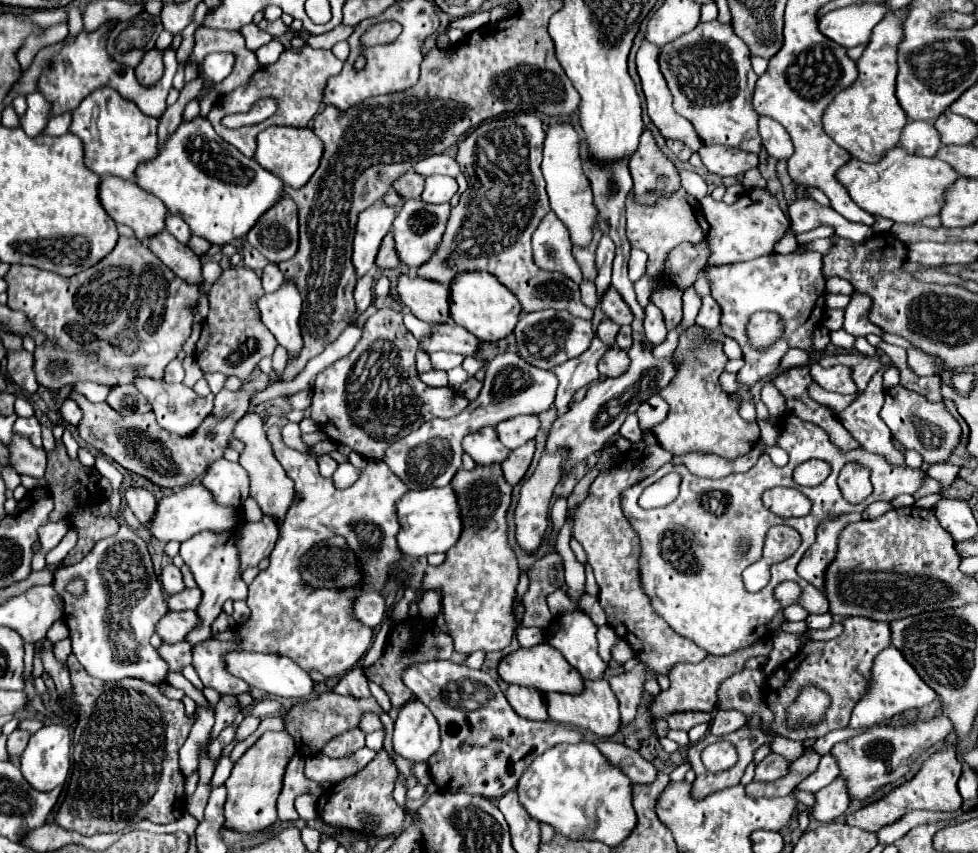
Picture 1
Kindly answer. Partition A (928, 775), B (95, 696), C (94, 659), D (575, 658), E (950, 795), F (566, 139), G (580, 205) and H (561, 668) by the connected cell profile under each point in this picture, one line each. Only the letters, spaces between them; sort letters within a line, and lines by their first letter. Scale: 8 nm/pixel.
A E
B
C
D
F G
H

